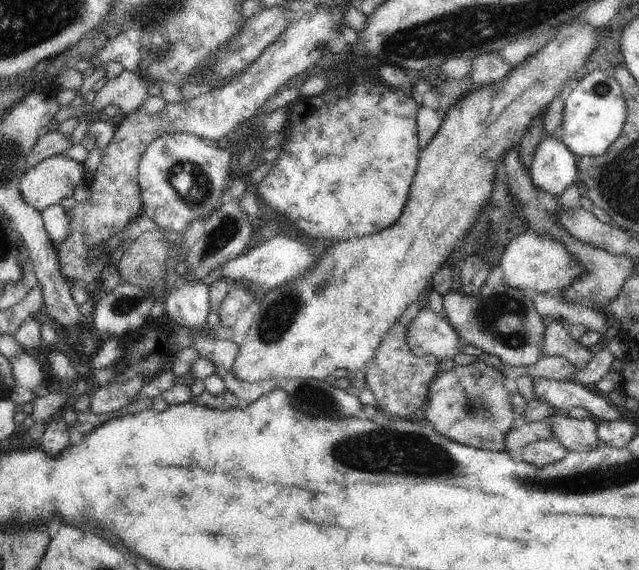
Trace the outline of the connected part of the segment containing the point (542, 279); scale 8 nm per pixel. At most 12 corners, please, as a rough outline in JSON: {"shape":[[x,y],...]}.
{"shape":[[550,236],[511,240],[498,265],[502,281],[555,293],[584,268]]}

